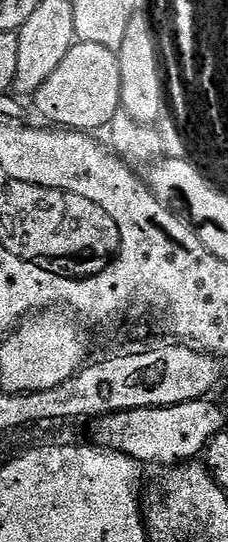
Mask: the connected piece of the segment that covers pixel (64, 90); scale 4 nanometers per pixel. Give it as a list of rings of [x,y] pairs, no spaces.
[[[77,41],[67,51],[67,56],[59,67],[47,78],[47,83],[39,87],[35,94],[37,109],[46,117],[48,124],[62,129],[74,131],[98,131],[97,129],[109,127],[113,117],[122,108],[121,106],[121,83],[120,83],[120,59],[118,54],[107,47],[99,47],[99,43],[83,43]]]

